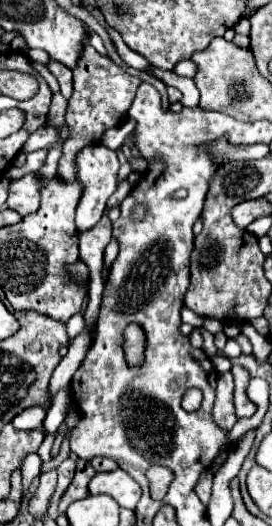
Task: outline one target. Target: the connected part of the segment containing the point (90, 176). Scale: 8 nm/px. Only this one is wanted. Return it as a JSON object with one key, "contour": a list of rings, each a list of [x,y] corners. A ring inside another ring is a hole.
{"contour":[[[86,145],[76,155],[76,171],[78,171],[76,181],[82,185],[82,197],[80,197],[78,209],[76,209],[76,229],[78,231],[92,229],[104,215],[106,201],[118,187],[118,169],[120,169],[120,161],[116,157],[116,151],[112,151],[104,145]]]}

